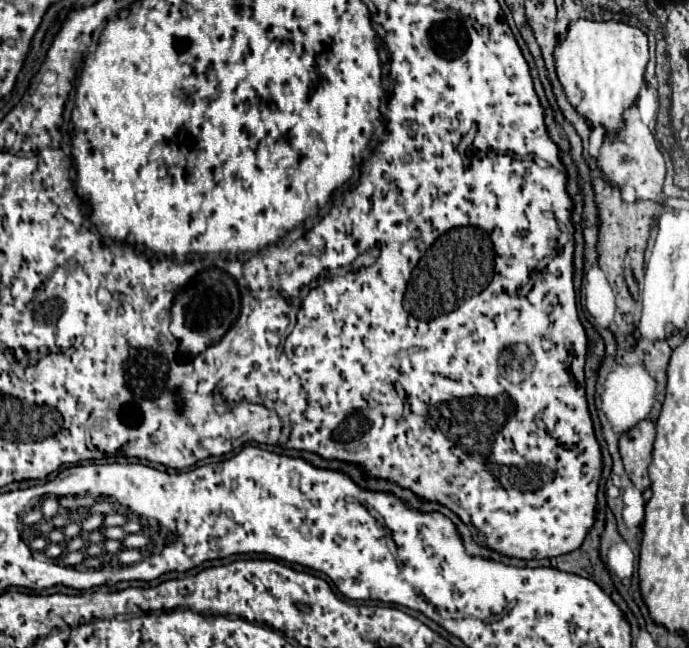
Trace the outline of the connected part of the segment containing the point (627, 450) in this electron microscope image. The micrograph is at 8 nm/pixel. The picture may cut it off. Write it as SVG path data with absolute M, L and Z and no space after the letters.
M650 419L640 421L640 425L636 425L634 429L626 431L620 437L620 455L626 473L640 491L650 487L648 465L652 461L652 443L654 443L654 423Z

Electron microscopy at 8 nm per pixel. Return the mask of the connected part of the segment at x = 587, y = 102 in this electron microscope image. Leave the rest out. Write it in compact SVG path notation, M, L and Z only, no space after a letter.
M578 19L568 27L564 41L560 41L556 45L554 59L556 59L556 73L562 83L562 89L568 97L568 101L572 103L572 107L576 109L576 113L580 117L584 117L590 123L590 127L602 127L608 135L618 135L624 129L624 119L622 119L624 111L638 101L640 89L644 85L644 73L646 73L646 65L648 65L646 35L638 27L634 27L622 19L618 19L618 21Z

